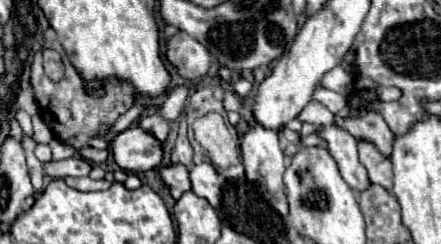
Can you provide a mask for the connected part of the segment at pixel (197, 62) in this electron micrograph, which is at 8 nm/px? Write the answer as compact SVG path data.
M180 32L178 36L172 36L168 40L168 60L178 68L178 74L186 80L200 78L210 68L210 54L208 50L190 38L188 34Z

